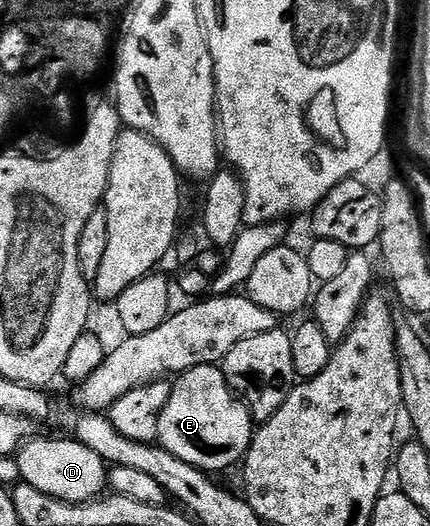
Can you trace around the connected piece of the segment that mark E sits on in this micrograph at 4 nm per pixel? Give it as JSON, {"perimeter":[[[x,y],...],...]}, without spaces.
{"perimeter":[[[202,365],[178,374],[171,385],[169,403],[161,411],[158,444],[184,463],[218,475],[246,457],[257,428],[247,404],[234,393],[219,365]]]}

